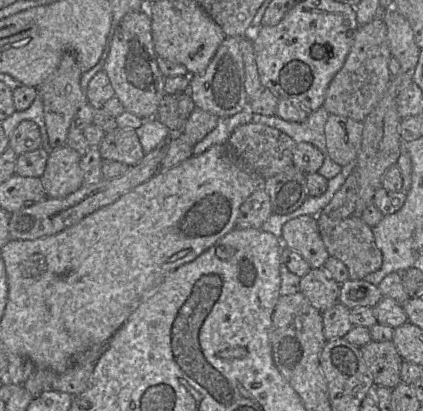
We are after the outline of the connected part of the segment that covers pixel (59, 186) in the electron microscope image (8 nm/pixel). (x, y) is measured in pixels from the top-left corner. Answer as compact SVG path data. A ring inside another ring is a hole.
M63 145L49 150L41 180L46 196L62 198L76 191L83 184L80 154Z

